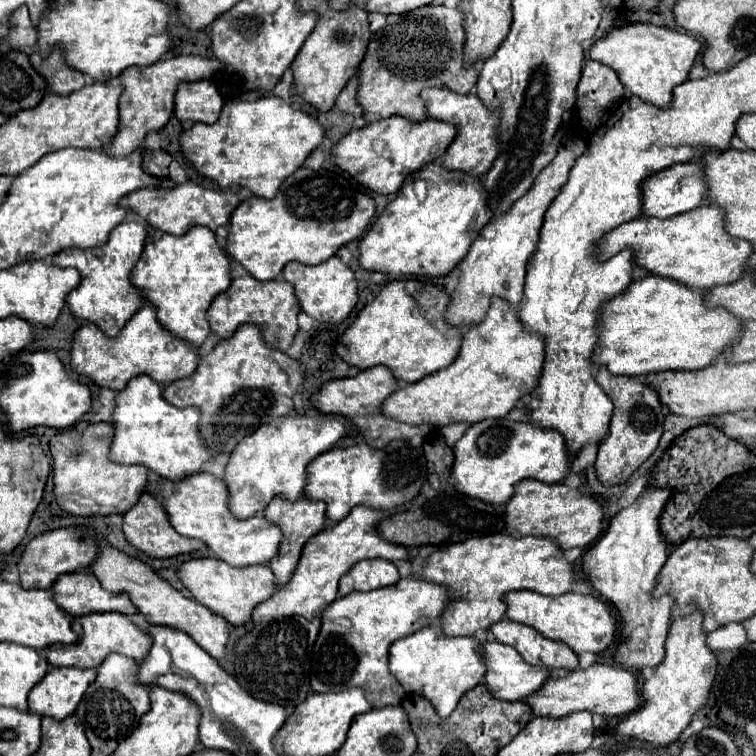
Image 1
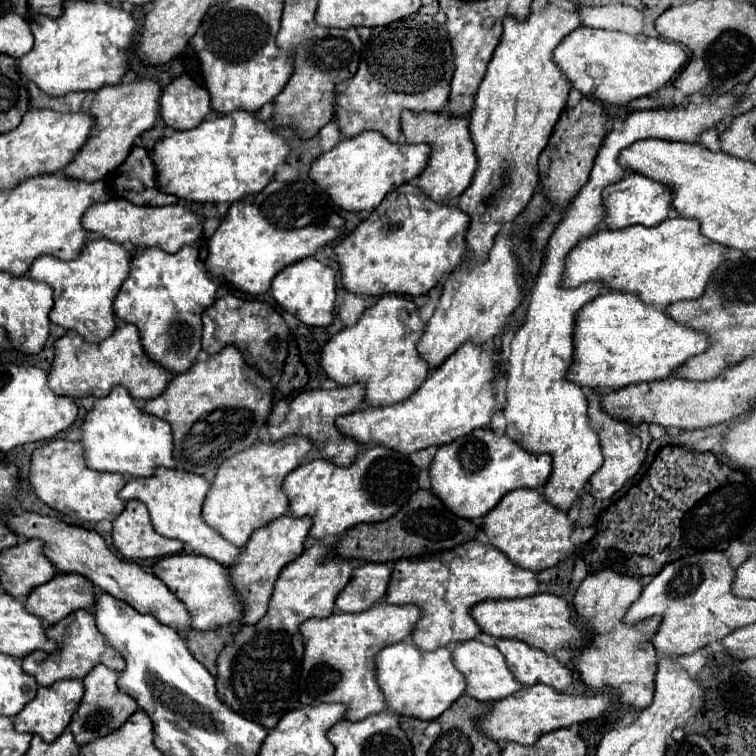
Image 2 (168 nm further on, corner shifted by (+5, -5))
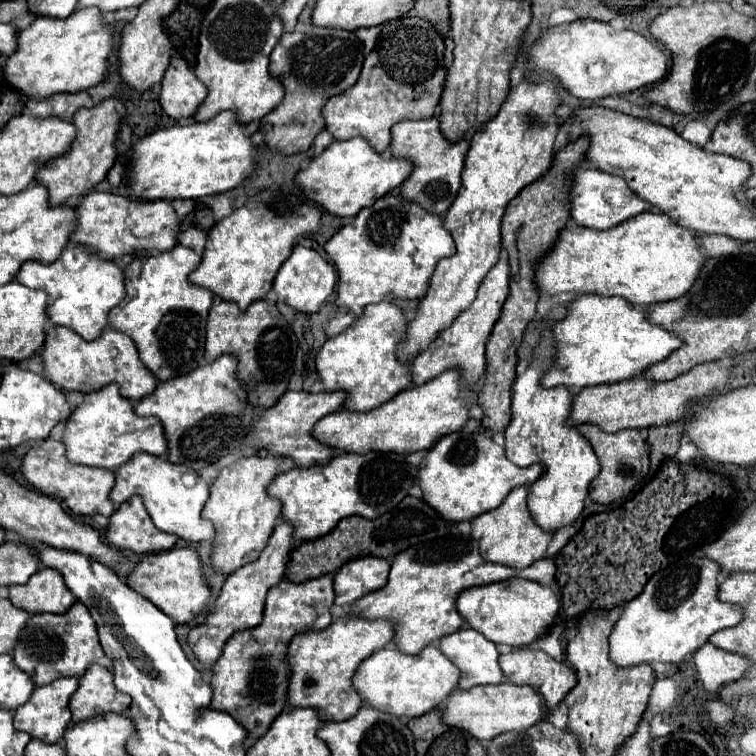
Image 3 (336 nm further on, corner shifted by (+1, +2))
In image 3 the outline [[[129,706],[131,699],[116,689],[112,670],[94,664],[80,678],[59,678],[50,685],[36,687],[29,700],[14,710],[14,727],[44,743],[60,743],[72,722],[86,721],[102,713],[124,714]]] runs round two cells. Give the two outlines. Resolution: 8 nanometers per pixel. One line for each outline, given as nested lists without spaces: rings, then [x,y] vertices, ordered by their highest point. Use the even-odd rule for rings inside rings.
[[[96,664],[78,678],[78,688],[68,703],[75,723],[102,713],[124,714],[129,706],[131,699],[116,689],[112,670]]]
[[[76,677],[59,678],[50,685],[36,687],[29,700],[14,710],[16,731],[29,733],[31,738],[48,744],[62,742],[66,729],[72,724],[68,703],[77,688],[78,678]]]

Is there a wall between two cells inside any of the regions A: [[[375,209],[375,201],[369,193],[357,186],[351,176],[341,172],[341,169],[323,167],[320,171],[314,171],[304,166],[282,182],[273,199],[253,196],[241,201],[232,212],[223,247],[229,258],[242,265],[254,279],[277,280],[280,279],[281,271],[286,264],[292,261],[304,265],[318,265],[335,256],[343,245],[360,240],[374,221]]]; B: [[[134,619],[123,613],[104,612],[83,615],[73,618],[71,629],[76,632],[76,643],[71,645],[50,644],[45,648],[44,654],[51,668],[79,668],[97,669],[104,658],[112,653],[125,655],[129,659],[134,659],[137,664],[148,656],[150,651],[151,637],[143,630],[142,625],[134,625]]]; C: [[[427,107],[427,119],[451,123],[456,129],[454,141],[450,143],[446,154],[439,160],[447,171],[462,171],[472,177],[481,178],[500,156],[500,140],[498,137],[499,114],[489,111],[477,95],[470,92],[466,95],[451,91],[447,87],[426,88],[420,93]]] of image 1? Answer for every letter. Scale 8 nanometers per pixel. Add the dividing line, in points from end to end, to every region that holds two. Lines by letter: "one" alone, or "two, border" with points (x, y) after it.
A: one
B: one
C: one

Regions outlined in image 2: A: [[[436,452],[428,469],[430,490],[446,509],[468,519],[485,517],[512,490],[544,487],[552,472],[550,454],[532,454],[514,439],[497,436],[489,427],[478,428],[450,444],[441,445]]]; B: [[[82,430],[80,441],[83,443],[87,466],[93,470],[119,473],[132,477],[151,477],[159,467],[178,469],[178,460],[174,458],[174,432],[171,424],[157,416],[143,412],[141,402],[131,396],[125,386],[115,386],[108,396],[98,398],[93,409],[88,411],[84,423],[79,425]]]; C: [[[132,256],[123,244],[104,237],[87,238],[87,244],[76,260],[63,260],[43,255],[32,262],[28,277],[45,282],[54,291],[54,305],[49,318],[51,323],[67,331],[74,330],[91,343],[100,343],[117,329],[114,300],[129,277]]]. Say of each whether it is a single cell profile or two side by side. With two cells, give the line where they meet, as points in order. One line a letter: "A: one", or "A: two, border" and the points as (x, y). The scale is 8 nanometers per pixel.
A: one
B: one
C: one

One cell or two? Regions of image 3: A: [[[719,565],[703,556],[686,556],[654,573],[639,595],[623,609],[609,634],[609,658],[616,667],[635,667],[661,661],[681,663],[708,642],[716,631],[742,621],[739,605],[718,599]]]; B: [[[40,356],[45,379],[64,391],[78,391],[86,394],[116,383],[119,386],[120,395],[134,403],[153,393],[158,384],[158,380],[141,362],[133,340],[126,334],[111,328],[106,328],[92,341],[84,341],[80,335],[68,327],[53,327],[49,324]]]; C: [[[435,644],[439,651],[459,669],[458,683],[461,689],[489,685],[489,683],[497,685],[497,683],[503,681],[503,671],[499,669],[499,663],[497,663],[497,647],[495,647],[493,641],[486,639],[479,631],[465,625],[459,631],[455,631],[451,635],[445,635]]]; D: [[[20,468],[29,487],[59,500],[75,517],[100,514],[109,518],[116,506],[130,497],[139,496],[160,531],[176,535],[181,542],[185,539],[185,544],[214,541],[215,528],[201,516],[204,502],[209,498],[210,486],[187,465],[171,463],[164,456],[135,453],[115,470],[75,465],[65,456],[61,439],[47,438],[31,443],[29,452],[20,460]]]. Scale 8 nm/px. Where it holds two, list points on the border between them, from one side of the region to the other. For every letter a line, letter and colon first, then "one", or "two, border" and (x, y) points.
A: one
B: one
C: one
D: two, border (113, 470), (114, 483), (110, 488), (108, 498), (115, 506)

